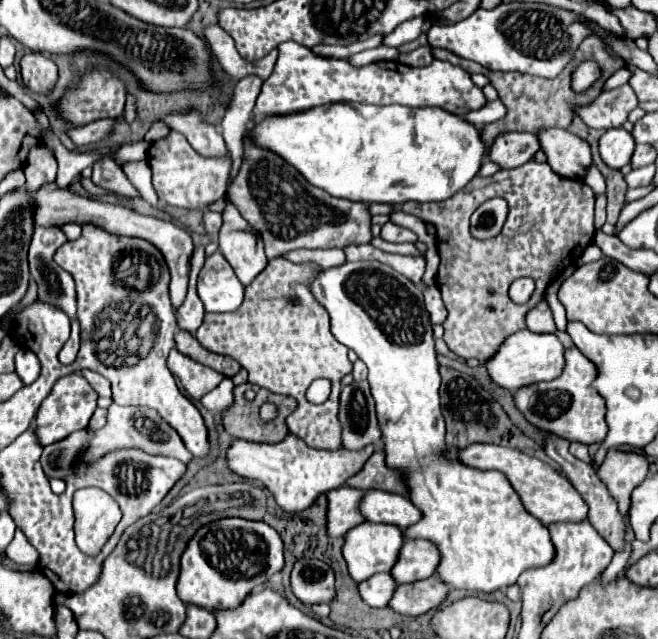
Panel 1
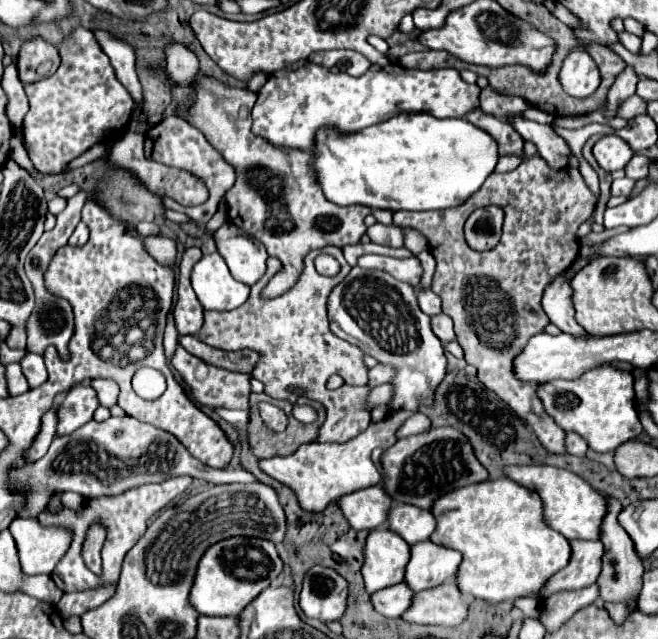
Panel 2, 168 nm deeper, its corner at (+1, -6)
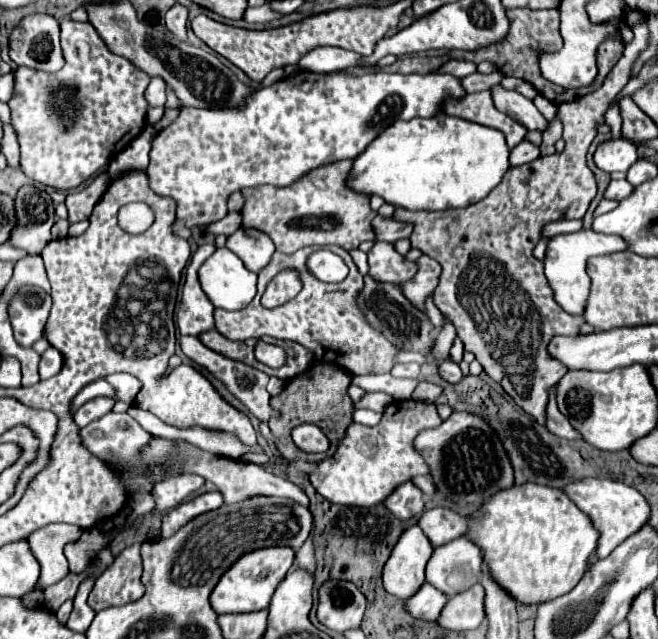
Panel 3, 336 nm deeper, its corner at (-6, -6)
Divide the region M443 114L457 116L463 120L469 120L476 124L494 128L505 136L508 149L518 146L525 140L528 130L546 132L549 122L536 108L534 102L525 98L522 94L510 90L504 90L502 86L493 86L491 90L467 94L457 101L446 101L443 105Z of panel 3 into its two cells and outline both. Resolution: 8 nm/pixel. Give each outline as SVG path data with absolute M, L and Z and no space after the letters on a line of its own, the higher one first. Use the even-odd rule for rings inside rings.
M499 85L491 88L491 97L500 112L510 116L521 126L531 131L546 132L548 130L549 122L529 98L525 98L518 92L504 90Z
M491 90L467 94L457 101L446 101L443 105L443 114L457 116L476 124L494 128L505 136L508 149L518 146L525 140L528 129L513 118L497 109L491 97Z

